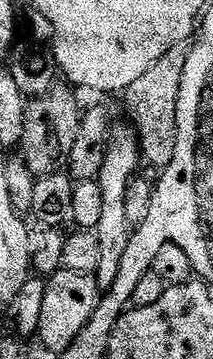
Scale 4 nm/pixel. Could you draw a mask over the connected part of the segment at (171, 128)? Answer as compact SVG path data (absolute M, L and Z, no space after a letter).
M178 44L171 47L158 62L135 84L131 84L124 91L123 98L129 101L129 110L133 113L132 125L137 131L137 140L141 143L141 153L146 163L164 168L171 164L175 156L175 140L177 139L177 101L183 68L189 59L189 50L184 45Z

